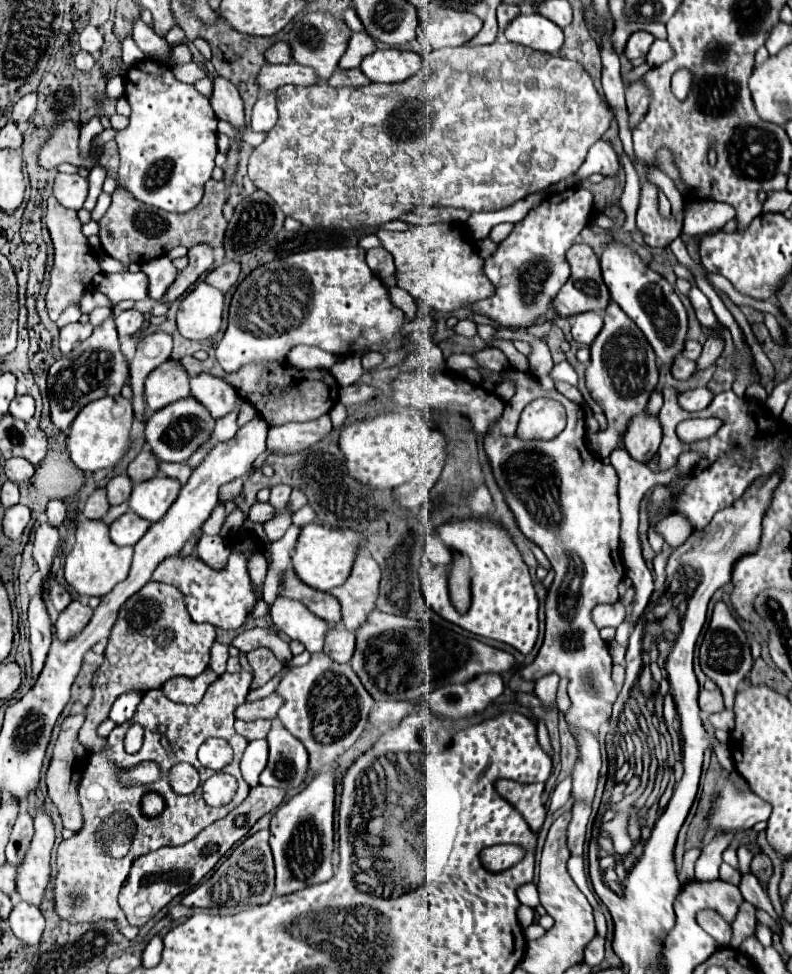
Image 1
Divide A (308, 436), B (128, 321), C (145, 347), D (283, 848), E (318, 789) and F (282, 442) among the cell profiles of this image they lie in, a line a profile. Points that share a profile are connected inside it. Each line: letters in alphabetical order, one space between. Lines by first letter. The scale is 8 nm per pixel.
A F
B
C
D E

